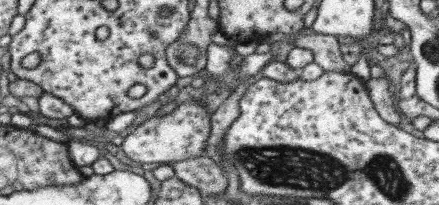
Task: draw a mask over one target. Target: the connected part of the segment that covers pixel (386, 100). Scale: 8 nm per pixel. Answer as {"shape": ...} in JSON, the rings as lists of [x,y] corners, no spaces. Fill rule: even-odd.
{"shape":[[[379,77],[379,79],[370,79],[365,82],[365,90],[369,94],[369,100],[373,103],[375,112],[379,115],[380,119],[383,119],[385,123],[398,127],[399,121],[402,120],[402,115],[393,106],[392,93],[389,92],[389,80],[385,77]]]}

